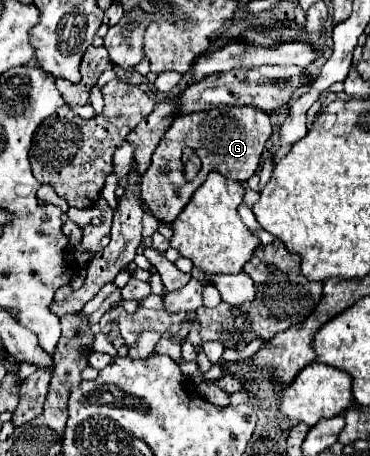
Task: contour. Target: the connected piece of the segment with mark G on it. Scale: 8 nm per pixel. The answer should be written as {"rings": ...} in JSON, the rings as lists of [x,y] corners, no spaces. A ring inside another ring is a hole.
{"rings":[[[223,107],[223,109],[211,109],[191,115],[181,115],[173,121],[173,125],[167,129],[163,139],[159,141],[151,165],[143,175],[143,199],[149,207],[149,211],[163,223],[173,223],[183,207],[189,203],[195,189],[205,181],[207,173],[215,169],[235,181],[247,181],[255,175],[259,167],[261,153],[265,149],[265,141],[271,137],[271,121],[269,115],[255,109],[255,107]],[[185,147],[193,147],[201,157],[201,171],[199,175],[189,183],[183,179],[183,165],[181,165],[181,151]]]}

